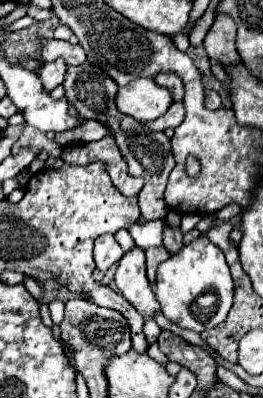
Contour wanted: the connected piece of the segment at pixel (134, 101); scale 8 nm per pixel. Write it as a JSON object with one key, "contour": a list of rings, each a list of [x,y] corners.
{"contour":[[[135,79],[117,91],[117,109],[137,121],[153,121],[161,117],[173,103],[169,91],[153,79]]]}

